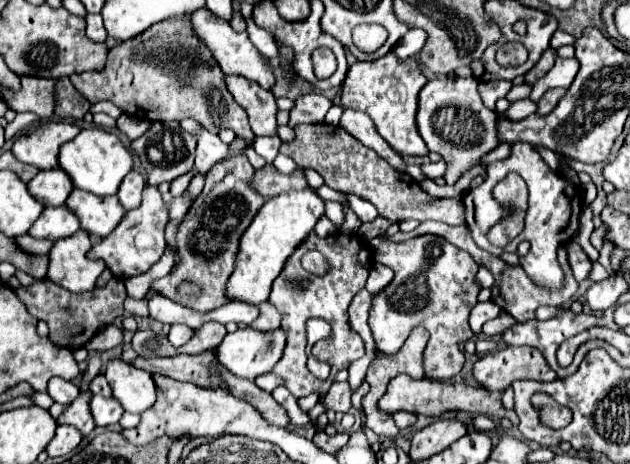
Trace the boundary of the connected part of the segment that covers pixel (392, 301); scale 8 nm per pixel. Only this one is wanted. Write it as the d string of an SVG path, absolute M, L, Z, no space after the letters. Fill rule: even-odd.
M422 235L406 243L382 241L380 237L370 241L372 257L378 263L388 265L396 275L392 283L372 301L370 329L374 333L376 347L384 353L396 353L414 327L424 327L430 333L424 351L424 371L430 379L452 379L464 365L464 353L460 345L474 333L468 325L468 315L478 303L480 285L476 283L478 263L470 253L454 247L442 237Z

